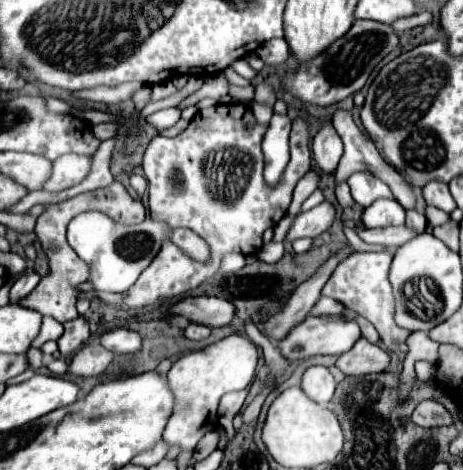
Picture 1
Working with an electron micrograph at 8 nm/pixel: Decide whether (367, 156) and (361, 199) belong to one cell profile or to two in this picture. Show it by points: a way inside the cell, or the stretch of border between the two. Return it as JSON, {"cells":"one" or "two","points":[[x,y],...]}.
{"cells":"two","points":[[346,182],[353,172],[371,171],[390,187],[394,198]]}

